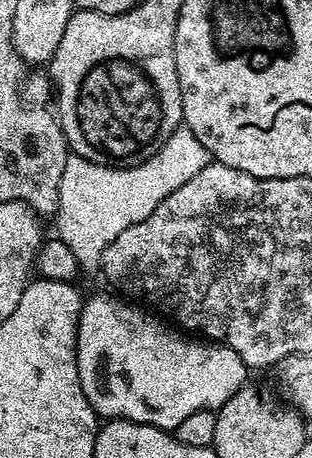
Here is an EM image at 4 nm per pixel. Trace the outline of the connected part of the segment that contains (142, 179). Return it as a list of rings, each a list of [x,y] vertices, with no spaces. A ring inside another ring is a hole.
[[[183,126],[176,128],[174,134],[170,134],[170,138],[166,138],[151,156],[131,166],[95,164],[81,156],[69,155],[58,190],[60,205],[54,217],[55,235],[70,246],[74,258],[78,258],[81,273],[99,273],[100,259],[106,246],[110,246],[122,230],[130,230],[130,226],[150,218],[150,214],[158,210],[158,202],[162,202],[162,198],[190,182],[190,178],[194,178],[194,174],[198,174],[198,170],[209,162],[206,146],[202,146],[192,131]]]

